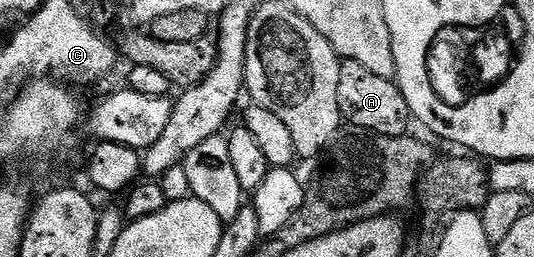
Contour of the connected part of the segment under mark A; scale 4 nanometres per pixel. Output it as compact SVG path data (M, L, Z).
M342 60L339 71L339 111L348 124L350 121L354 125L354 130L374 133L377 137L404 137L410 132L411 114L407 107L407 99L403 99L403 91L397 86L396 80L367 71L363 63Z

